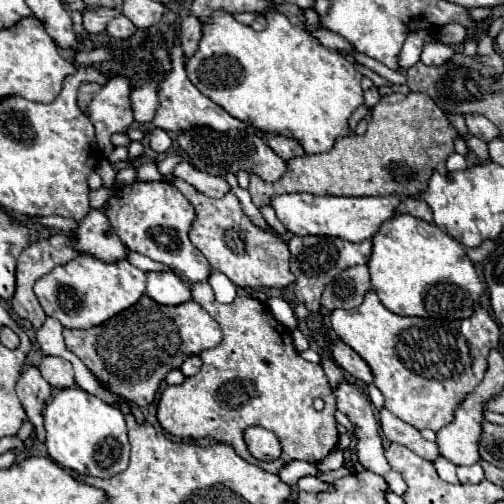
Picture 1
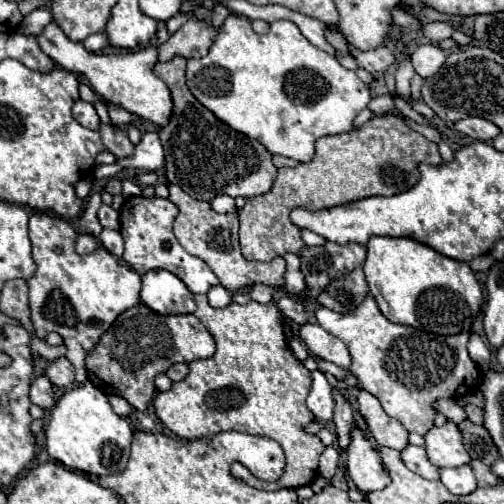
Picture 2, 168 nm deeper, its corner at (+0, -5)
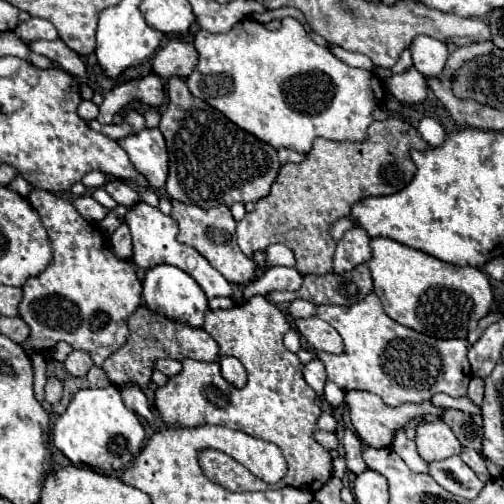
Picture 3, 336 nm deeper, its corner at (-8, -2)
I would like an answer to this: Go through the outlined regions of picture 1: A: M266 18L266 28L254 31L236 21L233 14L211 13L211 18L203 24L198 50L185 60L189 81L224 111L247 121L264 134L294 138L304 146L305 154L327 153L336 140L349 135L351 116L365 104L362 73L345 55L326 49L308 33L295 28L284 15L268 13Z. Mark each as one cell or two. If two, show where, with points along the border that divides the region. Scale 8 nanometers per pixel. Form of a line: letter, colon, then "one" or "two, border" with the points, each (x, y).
A: one

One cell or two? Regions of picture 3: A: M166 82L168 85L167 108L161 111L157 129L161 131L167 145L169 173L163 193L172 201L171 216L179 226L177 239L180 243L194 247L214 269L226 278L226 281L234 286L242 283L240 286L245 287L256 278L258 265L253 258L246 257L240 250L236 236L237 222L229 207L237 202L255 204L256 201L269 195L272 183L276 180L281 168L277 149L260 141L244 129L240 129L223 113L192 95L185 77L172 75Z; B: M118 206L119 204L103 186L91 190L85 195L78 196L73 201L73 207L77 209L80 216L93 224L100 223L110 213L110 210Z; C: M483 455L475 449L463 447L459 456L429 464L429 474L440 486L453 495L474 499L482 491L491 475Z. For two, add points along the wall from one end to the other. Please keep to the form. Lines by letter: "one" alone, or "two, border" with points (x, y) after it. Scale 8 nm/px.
A: two, border (171, 200), (175, 198), (204, 208), (223, 203), (228, 208)
B: two, border (90, 192), (101, 204), (111, 209)
C: two, border (459, 455), (471, 469), (484, 482)

